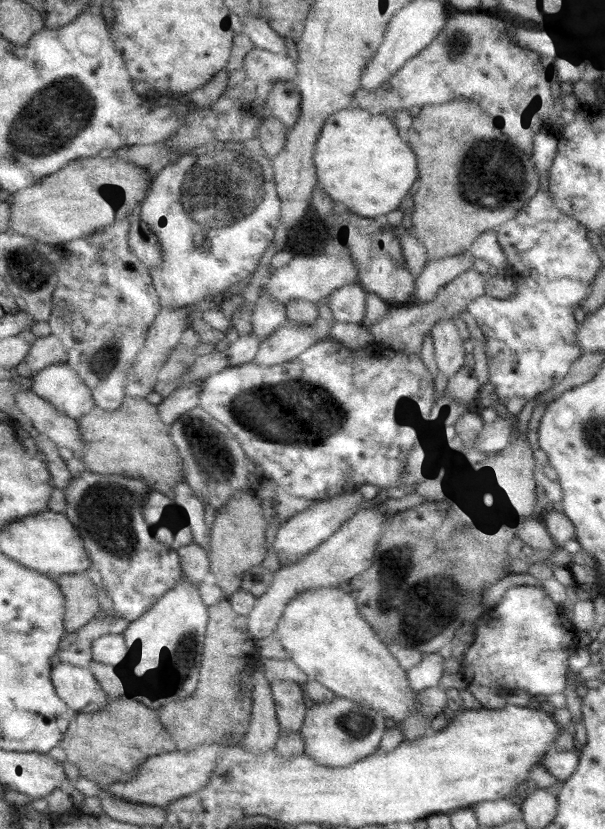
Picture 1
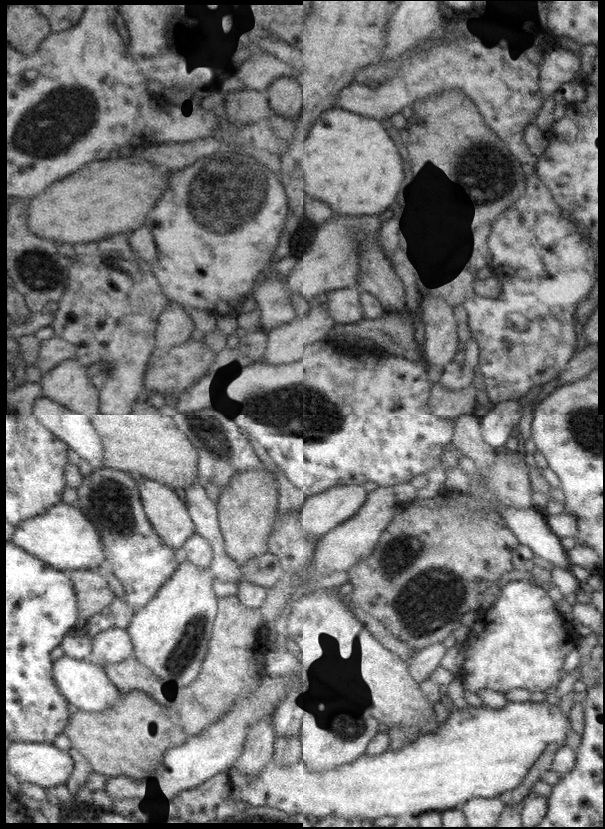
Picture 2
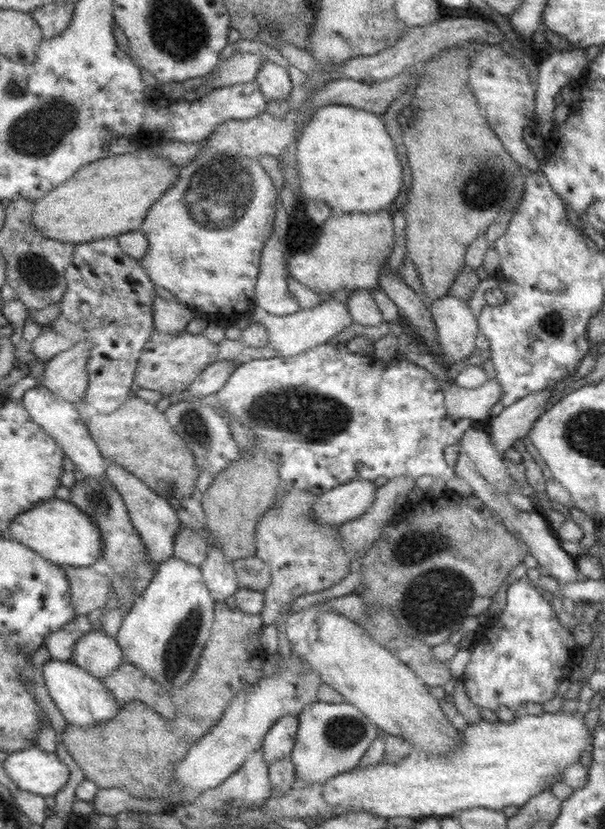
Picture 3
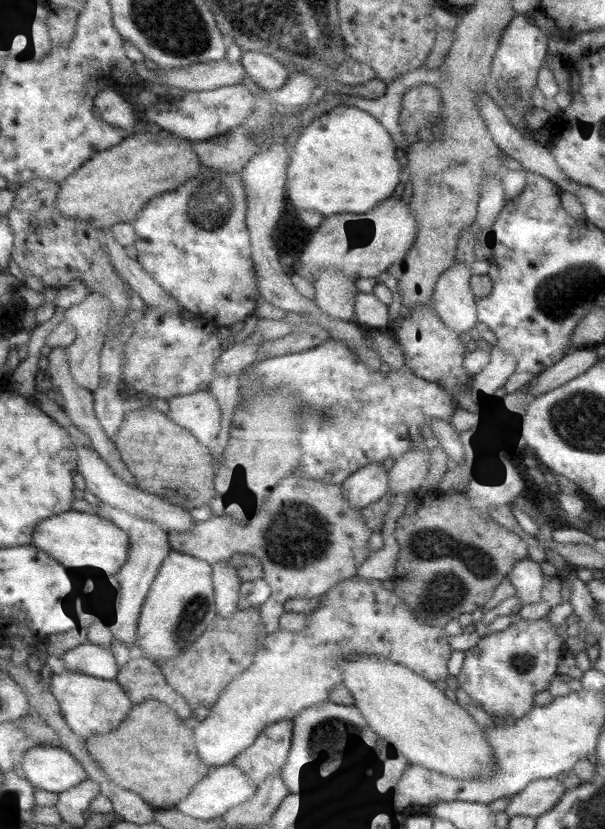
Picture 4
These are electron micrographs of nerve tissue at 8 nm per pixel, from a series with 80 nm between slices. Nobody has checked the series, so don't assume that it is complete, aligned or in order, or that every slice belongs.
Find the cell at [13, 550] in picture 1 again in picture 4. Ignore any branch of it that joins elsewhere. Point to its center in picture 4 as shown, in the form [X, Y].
[84, 542]

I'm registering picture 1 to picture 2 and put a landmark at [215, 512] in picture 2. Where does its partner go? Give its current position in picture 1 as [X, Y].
[209, 518]

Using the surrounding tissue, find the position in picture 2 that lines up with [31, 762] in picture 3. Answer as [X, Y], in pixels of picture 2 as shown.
[41, 754]

